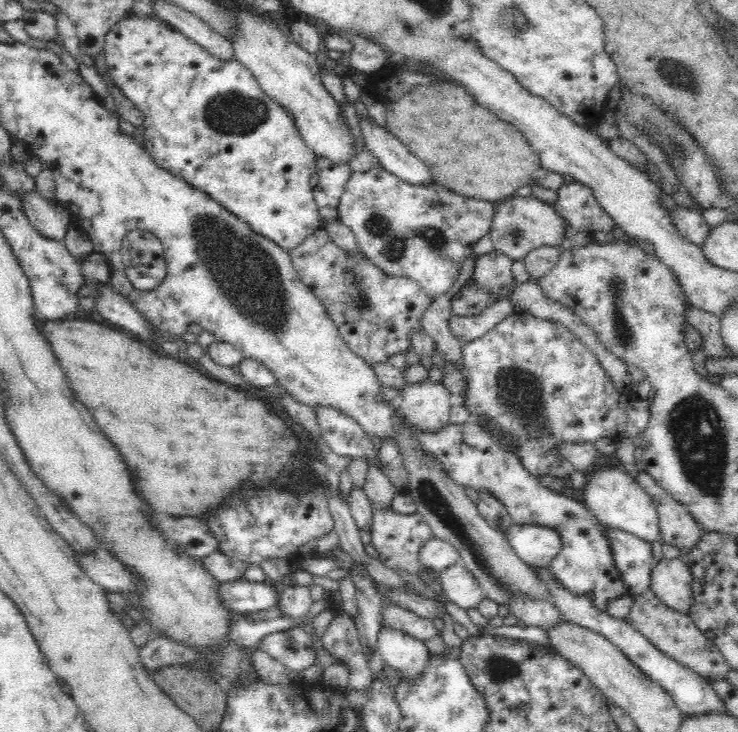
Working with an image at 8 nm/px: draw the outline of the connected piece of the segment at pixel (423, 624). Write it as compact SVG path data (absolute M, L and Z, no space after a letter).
M388 605L382 609L380 628L392 627L404 631L419 641L430 640L437 635L434 623L428 618L422 618L411 610L398 605Z

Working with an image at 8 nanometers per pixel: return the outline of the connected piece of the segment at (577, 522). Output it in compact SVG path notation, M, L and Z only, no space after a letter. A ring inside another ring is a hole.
M468 420L464 424L450 424L442 427L439 431L430 432L418 429L418 427L411 428L411 438L415 438L419 445L429 456L441 462L442 468L447 470L452 480L464 488L473 488L477 492L480 490L487 490L492 496L495 496L508 511L508 514L516 525L533 525L550 527L560 535L563 545L560 547L559 554L549 562L547 568L551 575L572 594L588 594L591 595L593 605L602 611L606 611L609 602L616 600L627 594L626 587L623 580L619 577L619 570L614 566L613 554L611 553L611 546L607 538L603 535L604 526L595 515L580 502L572 498L568 498L559 492L553 491L545 487L538 477L530 474L520 459L506 449L500 447L498 443L492 439L478 422Z

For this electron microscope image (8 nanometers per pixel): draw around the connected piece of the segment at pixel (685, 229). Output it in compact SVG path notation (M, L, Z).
M676 204L672 210L668 210L668 214L678 232L687 238L688 242L692 242L698 247L704 245L711 226L704 220L700 211Z

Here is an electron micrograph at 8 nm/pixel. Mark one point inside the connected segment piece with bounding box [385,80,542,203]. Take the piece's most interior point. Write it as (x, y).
(494, 160)

